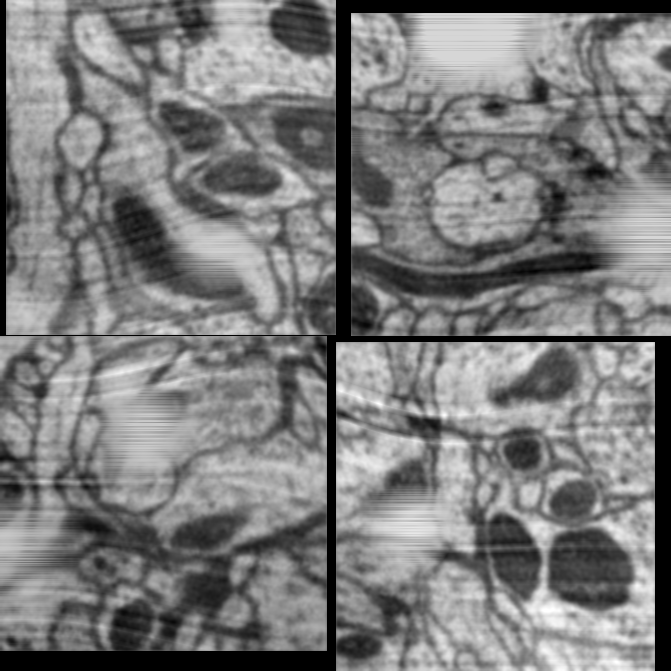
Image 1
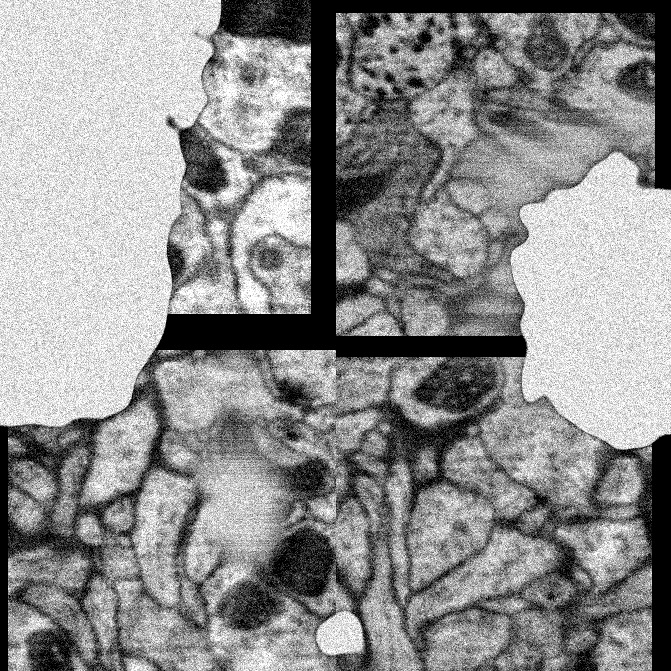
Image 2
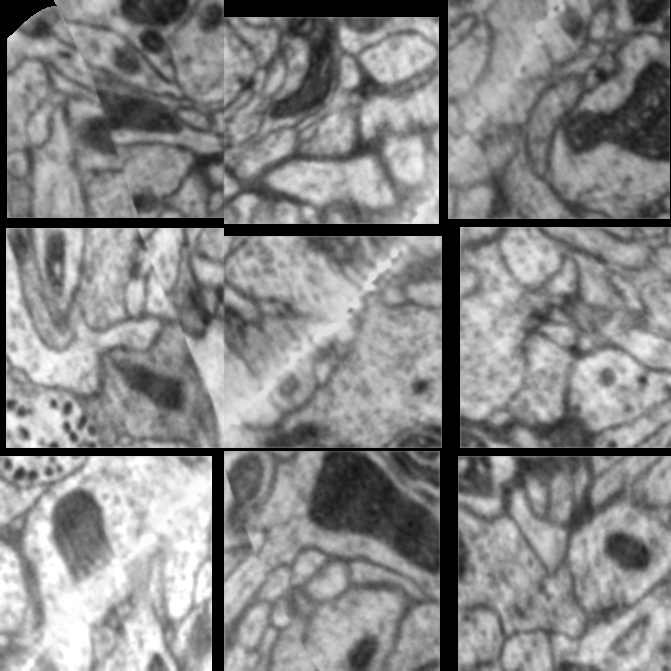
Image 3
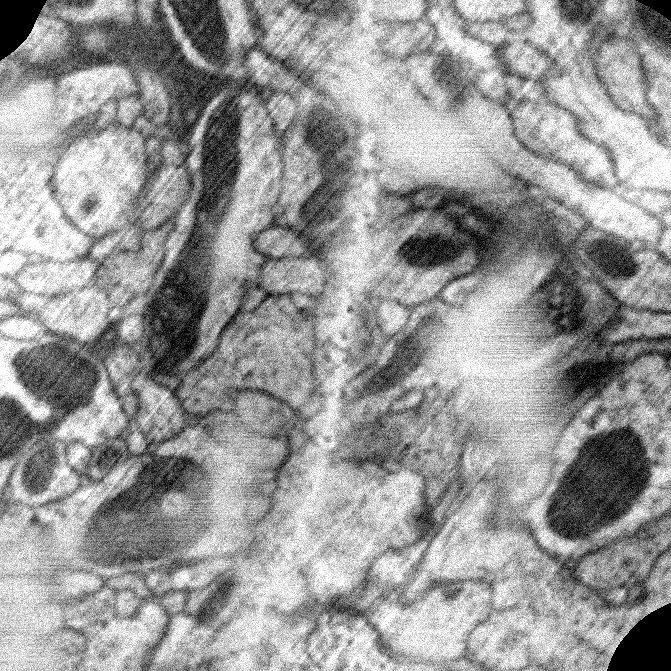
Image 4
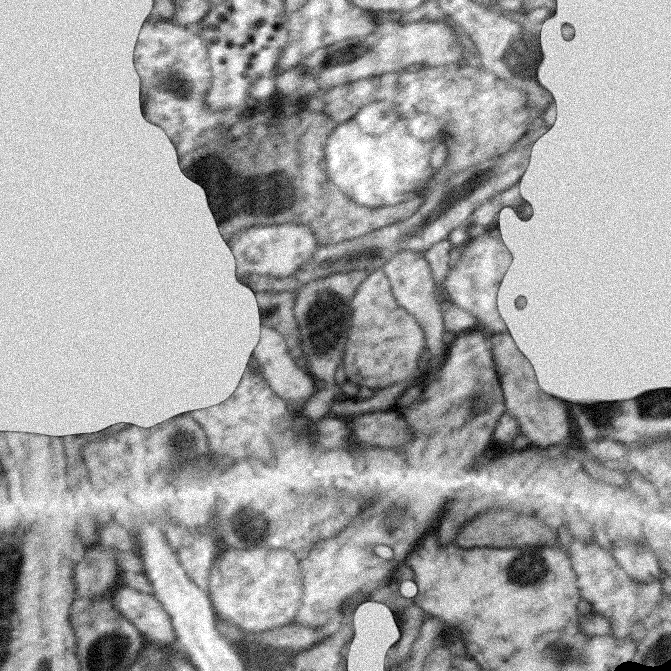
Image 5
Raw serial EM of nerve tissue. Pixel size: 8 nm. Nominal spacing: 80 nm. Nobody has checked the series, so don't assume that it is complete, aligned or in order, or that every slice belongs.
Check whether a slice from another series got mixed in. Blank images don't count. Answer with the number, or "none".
none

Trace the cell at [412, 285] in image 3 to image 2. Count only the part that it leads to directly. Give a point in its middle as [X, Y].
[625, 483]

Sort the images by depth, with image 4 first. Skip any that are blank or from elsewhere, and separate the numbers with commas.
4, 1, 5, 2, 3

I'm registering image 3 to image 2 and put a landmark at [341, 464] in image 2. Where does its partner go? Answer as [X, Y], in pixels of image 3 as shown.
[585, 541]

